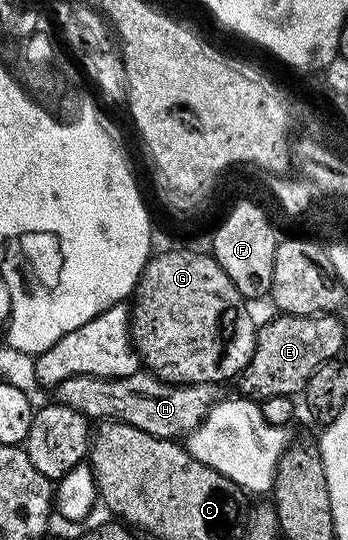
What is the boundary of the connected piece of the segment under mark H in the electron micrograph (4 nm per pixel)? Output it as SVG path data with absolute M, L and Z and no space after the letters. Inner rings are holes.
M140 369L131 376L118 379L94 375L71 377L53 389L53 397L56 402L83 413L91 421L114 419L135 425L135 429L143 429L143 433L151 433L160 439L176 440L188 436L203 422L213 404L222 398L221 390L216 383L166 383L164 379Z

